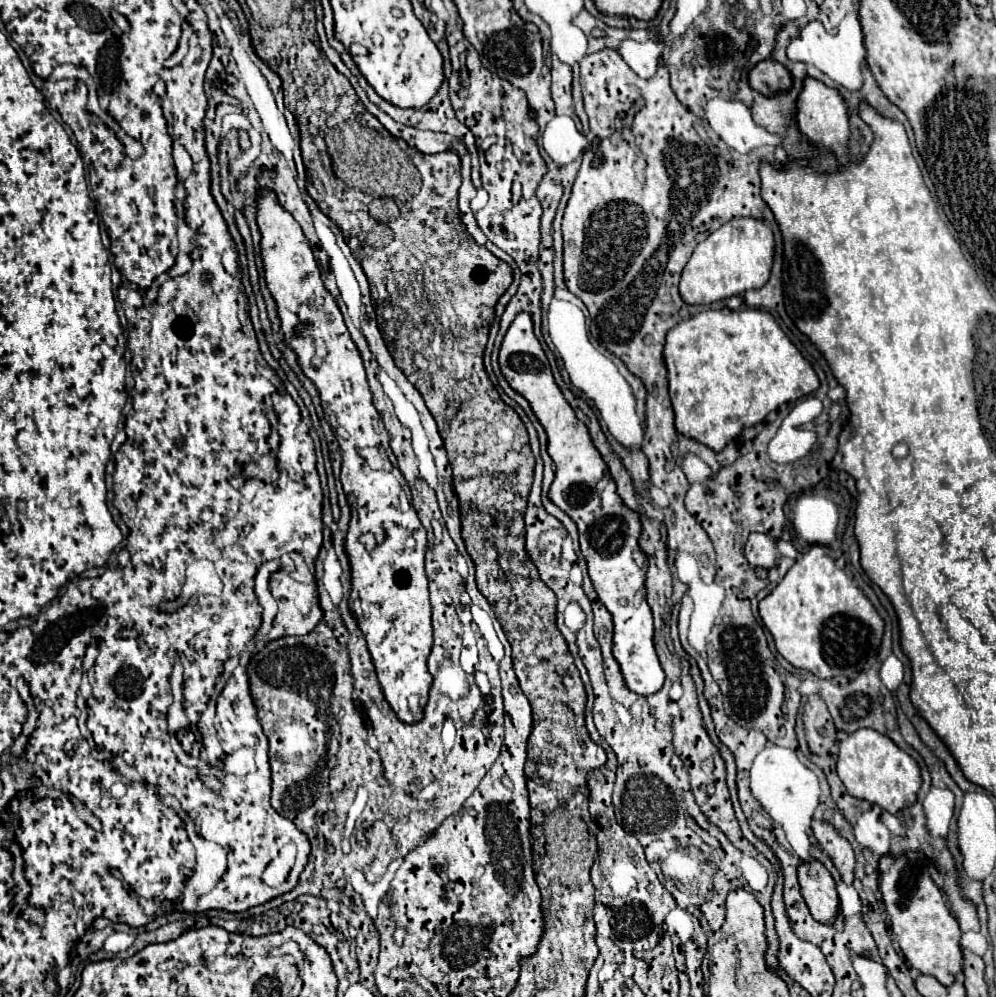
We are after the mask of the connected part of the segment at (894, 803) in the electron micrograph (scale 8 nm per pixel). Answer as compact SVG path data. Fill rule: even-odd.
M859 729L839 741L837 773L849 795L877 803L889 813L899 813L911 807L921 787L921 773L915 759L911 759L889 737L875 729Z

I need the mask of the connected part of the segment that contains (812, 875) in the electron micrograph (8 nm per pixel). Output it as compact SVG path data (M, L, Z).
M817 859L813 861L801 861L799 869L799 885L801 885L801 895L811 911L811 915L827 923L829 919L839 915L839 897L835 891L835 881L831 873L819 863Z

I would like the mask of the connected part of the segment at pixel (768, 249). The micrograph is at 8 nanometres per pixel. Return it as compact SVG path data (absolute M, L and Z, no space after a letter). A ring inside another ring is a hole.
M735 217L695 247L679 283L683 301L689 305L713 303L763 287L769 281L773 249L773 233L761 219Z

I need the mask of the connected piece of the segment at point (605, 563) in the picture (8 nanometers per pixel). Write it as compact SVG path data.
M519 313L507 329L499 351L499 367L507 383L529 401L535 417L547 433L547 451L557 465L549 499L565 511L579 529L579 543L587 561L587 573L599 601L613 617L613 657L621 665L625 685L633 693L651 695L663 687L665 673L653 647L653 615L645 601L647 565L637 565L633 559L633 553L639 551L639 515L627 509L615 493L615 483L599 451L593 447L587 427L575 417L571 405L561 395L545 351L533 333L529 313Z

